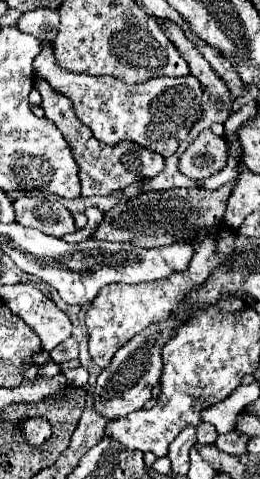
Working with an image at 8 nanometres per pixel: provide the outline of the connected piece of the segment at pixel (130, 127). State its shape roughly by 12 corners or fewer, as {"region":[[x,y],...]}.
{"region":[[41,41],[35,75],[73,101],[107,145],[169,157],[203,115],[193,75],[127,85],[57,69]]}

